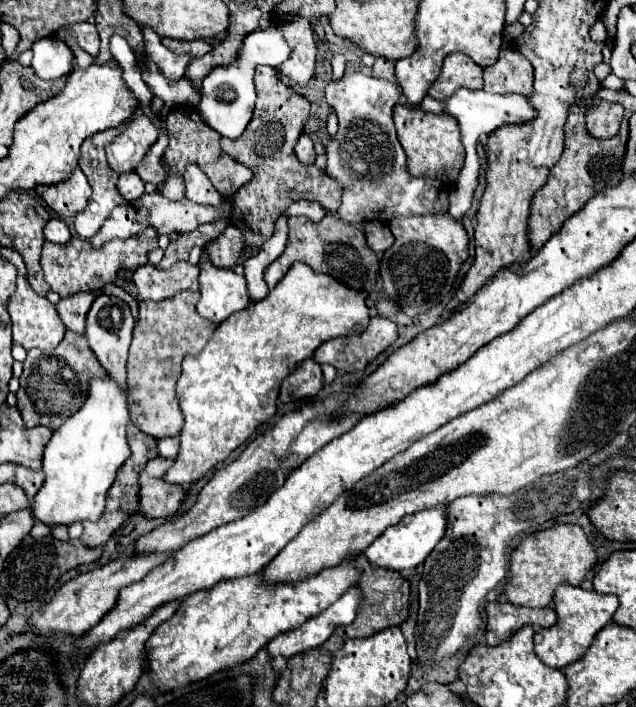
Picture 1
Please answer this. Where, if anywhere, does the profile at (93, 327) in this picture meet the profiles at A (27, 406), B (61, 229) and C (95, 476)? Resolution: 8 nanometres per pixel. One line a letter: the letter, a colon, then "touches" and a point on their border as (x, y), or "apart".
A: touches (94, 354)
B: apart
C: touches (115, 379)

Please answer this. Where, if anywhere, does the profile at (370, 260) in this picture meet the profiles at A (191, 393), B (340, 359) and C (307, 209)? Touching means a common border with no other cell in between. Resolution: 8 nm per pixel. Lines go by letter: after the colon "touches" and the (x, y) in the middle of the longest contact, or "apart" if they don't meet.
A: touches (319, 273)
B: apart
C: touches (304, 216)

